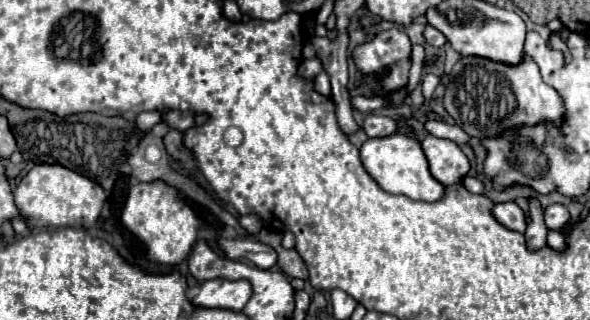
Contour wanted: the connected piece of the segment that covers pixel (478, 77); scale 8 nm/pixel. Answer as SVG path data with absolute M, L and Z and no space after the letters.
M477 56L461 58L449 76L443 106L455 124L475 138L497 138L505 130L547 122L561 126L567 120L563 98L555 88L543 82L537 64L529 56L525 56L517 68L493 64L491 60L481 60Z

